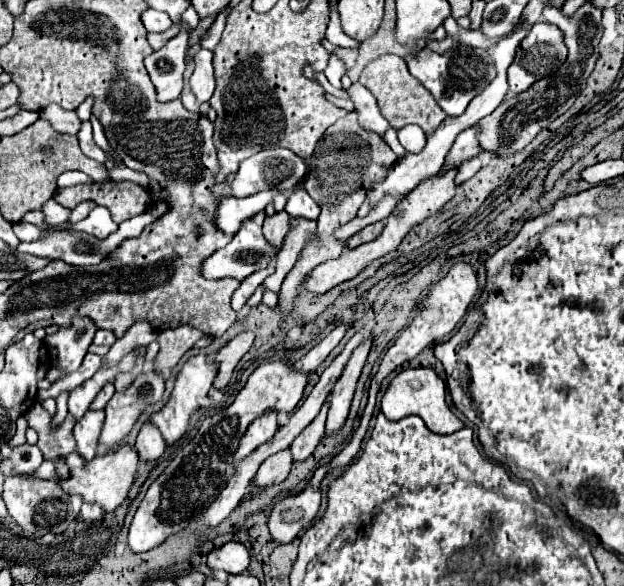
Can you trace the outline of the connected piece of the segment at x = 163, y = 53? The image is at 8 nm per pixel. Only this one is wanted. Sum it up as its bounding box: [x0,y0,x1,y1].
[145,30,189,102]

